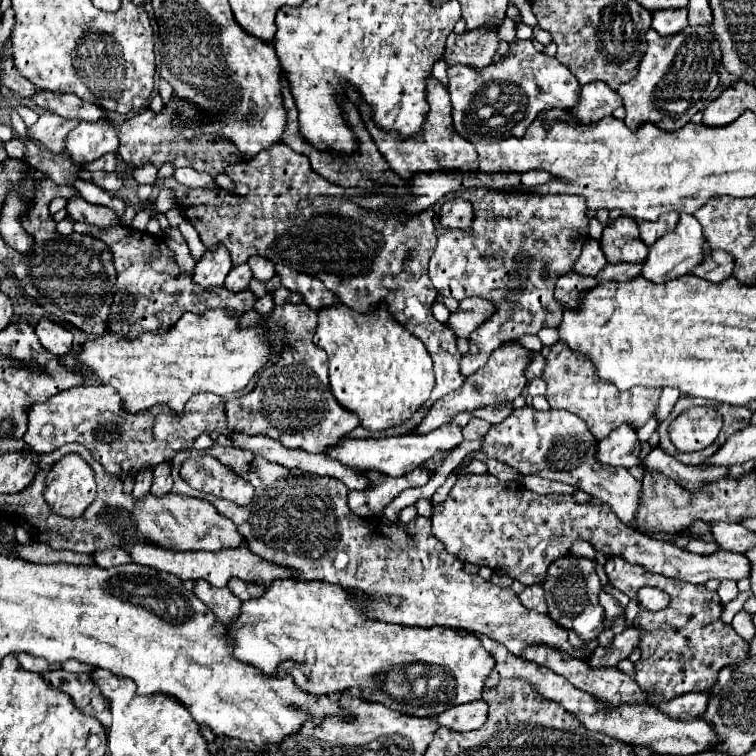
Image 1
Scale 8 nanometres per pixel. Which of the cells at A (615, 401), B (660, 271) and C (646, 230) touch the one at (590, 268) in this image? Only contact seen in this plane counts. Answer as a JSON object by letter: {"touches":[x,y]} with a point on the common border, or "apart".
{"A":"apart","B":"apart","C":"apart"}

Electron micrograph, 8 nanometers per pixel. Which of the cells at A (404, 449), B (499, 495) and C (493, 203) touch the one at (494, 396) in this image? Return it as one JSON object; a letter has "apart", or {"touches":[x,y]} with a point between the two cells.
{"A":{"touches":[433,430]},"B":"apart","C":{"touches":[489,356]}}

